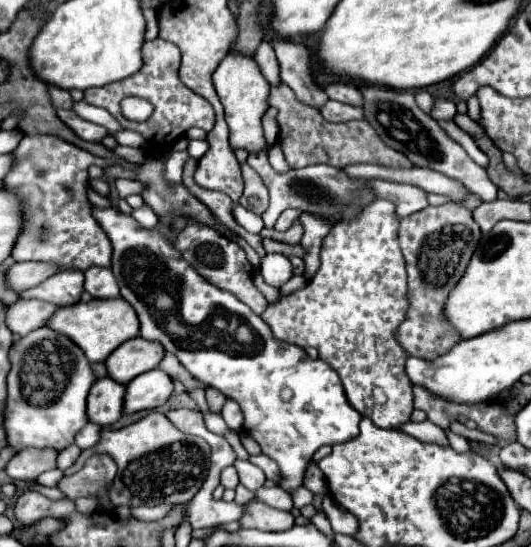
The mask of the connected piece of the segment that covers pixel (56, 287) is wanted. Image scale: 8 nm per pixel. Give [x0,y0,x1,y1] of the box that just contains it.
[21,269,83,305]

